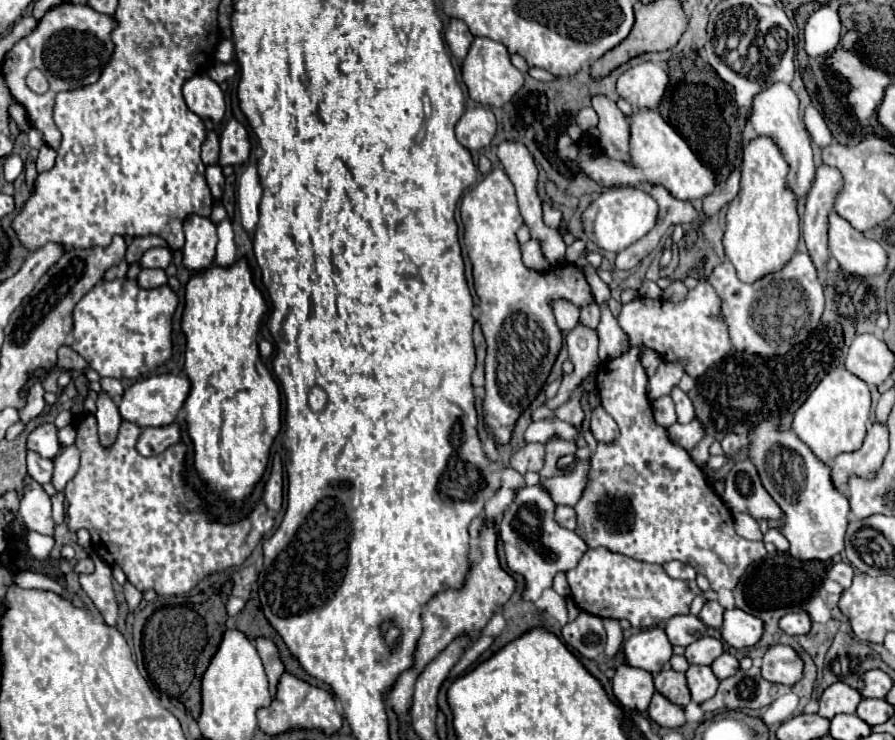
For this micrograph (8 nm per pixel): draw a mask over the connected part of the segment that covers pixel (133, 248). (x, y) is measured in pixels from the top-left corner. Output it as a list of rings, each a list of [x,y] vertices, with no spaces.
[[[147,235],[147,237],[135,237],[133,243],[127,247],[127,255],[125,255],[125,261],[129,265],[137,263],[141,259],[141,255],[147,251],[147,249],[153,249],[153,247],[167,247],[167,241],[163,241],[161,237],[155,237],[155,235]]]

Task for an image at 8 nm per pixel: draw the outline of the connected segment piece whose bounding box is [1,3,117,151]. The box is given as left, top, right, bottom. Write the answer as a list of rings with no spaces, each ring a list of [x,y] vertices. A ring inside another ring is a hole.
[[[63,3],[63,5],[49,9],[39,21],[39,25],[27,37],[19,39],[1,63],[1,75],[5,77],[11,95],[27,111],[27,119],[31,127],[43,133],[45,145],[51,145],[55,151],[61,145],[61,133],[53,123],[55,95],[59,91],[69,91],[69,89],[91,85],[99,79],[103,67],[107,65],[113,53],[111,31],[115,29],[115,25],[117,23],[113,17],[93,11],[89,5]],[[35,67],[43,67],[43,73],[49,79],[49,91],[43,95],[33,93],[25,85],[27,73]]]

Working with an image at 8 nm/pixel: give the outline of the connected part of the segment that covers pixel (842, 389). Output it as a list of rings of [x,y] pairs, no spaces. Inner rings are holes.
[[[837,367],[821,379],[817,389],[795,411],[791,429],[815,453],[815,457],[819,457],[819,461],[829,463],[839,453],[853,453],[855,449],[861,449],[869,425],[869,415],[871,415],[869,387],[861,379],[851,375],[847,369]]]

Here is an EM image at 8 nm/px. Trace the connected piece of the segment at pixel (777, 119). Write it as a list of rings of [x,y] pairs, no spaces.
[[[773,83],[763,93],[757,93],[753,101],[753,113],[749,117],[749,125],[757,135],[771,137],[775,145],[779,145],[785,161],[789,163],[789,175],[787,175],[787,187],[795,193],[797,201],[801,201],[807,191],[811,189],[811,181],[815,177],[815,165],[813,165],[813,151],[811,151],[811,139],[809,133],[799,117],[799,99],[793,93],[793,89],[785,83]]]

